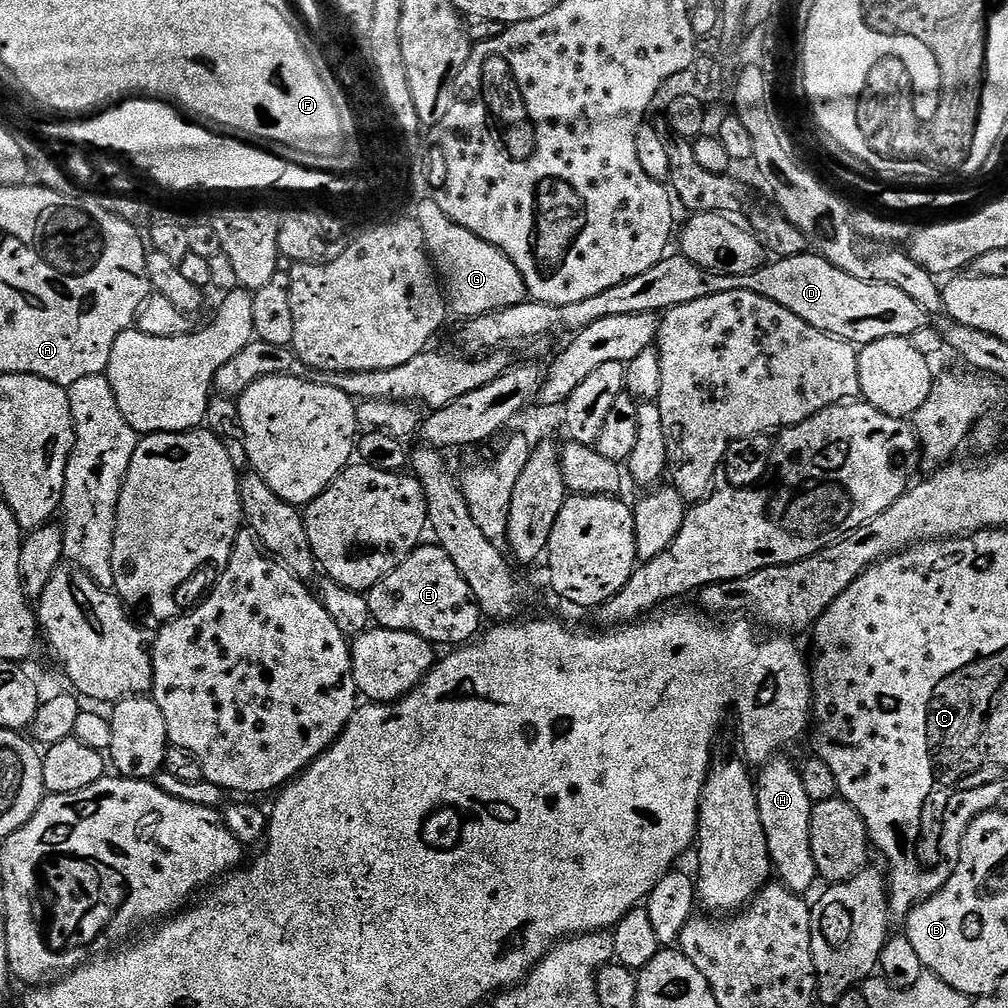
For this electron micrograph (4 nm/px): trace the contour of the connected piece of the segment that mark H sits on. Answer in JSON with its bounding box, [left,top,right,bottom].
[755,759,818,894]

